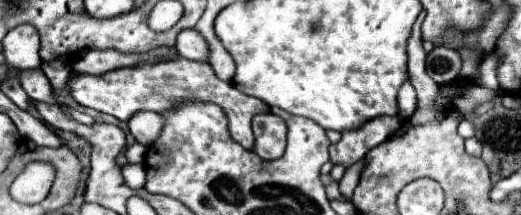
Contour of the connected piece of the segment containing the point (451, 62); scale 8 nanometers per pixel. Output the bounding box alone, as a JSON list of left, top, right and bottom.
[427,46,463,86]

